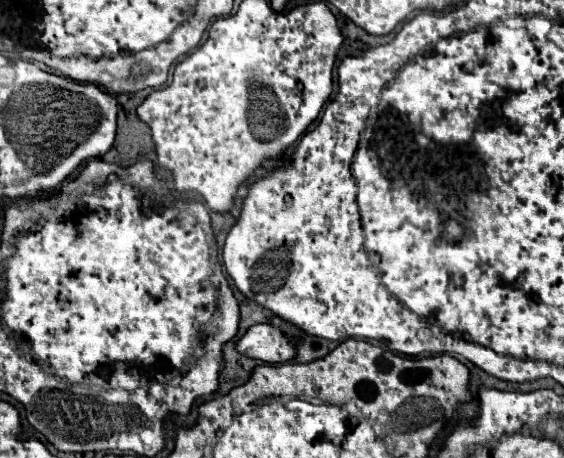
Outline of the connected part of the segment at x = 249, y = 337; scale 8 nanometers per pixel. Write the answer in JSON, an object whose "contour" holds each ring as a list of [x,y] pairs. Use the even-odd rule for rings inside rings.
{"contour":[[[272,324],[252,326],[236,344],[236,350],[248,358],[278,364],[296,358],[296,346]]]}

